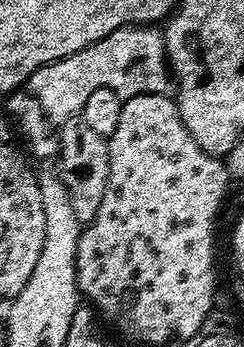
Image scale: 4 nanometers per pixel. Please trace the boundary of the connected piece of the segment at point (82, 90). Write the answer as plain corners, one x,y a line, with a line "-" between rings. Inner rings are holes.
129,24
62,60
38,68
28,78
26,90
42,104
48,121
59,124
79,114
97,88
110,88
126,99
133,94
163,94
169,86
163,33
152,24

